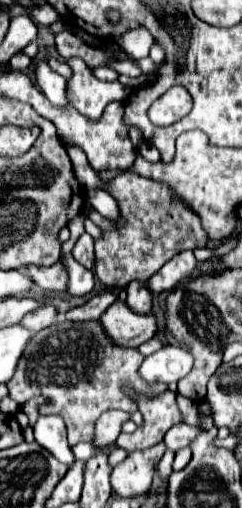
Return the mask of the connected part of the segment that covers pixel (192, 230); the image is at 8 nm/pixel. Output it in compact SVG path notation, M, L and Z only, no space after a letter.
M67 146L67 154L73 162L75 178L85 186L85 190L101 188L109 192L119 206L119 220L109 220L115 230L103 230L95 240L95 276L101 284L109 288L125 288L131 280L149 280L175 254L205 248L209 244L199 216L179 196L175 196L167 184L143 178L133 170L117 174L111 182L99 182L99 172L91 170L83 150Z

